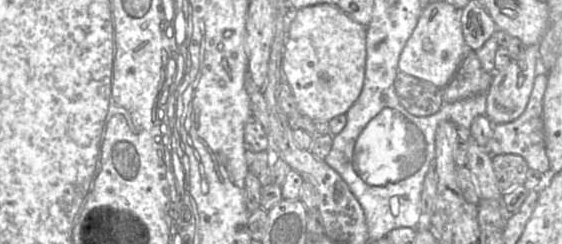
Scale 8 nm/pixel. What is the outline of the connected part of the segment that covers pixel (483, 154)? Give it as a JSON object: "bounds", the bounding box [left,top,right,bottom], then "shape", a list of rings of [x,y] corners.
{"bounds":[466,136,503,201],"shape":[[[471,136],[466,166],[474,176],[478,195],[480,199],[501,201],[503,193],[497,186],[492,157],[487,149],[479,146]]]}

